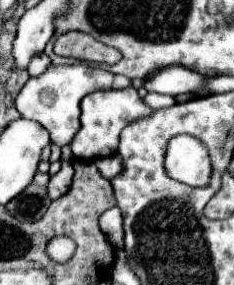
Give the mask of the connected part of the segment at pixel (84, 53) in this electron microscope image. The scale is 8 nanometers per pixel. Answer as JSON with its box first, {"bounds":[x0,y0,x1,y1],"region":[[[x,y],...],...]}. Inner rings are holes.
{"bounds":[55,31,121,65],"region":[[[69,31],[61,35],[55,43],[55,53],[79,61],[99,61],[109,65],[121,59],[121,53],[117,49],[107,47],[105,43],[93,39],[89,33],[81,33],[81,31]]]}

